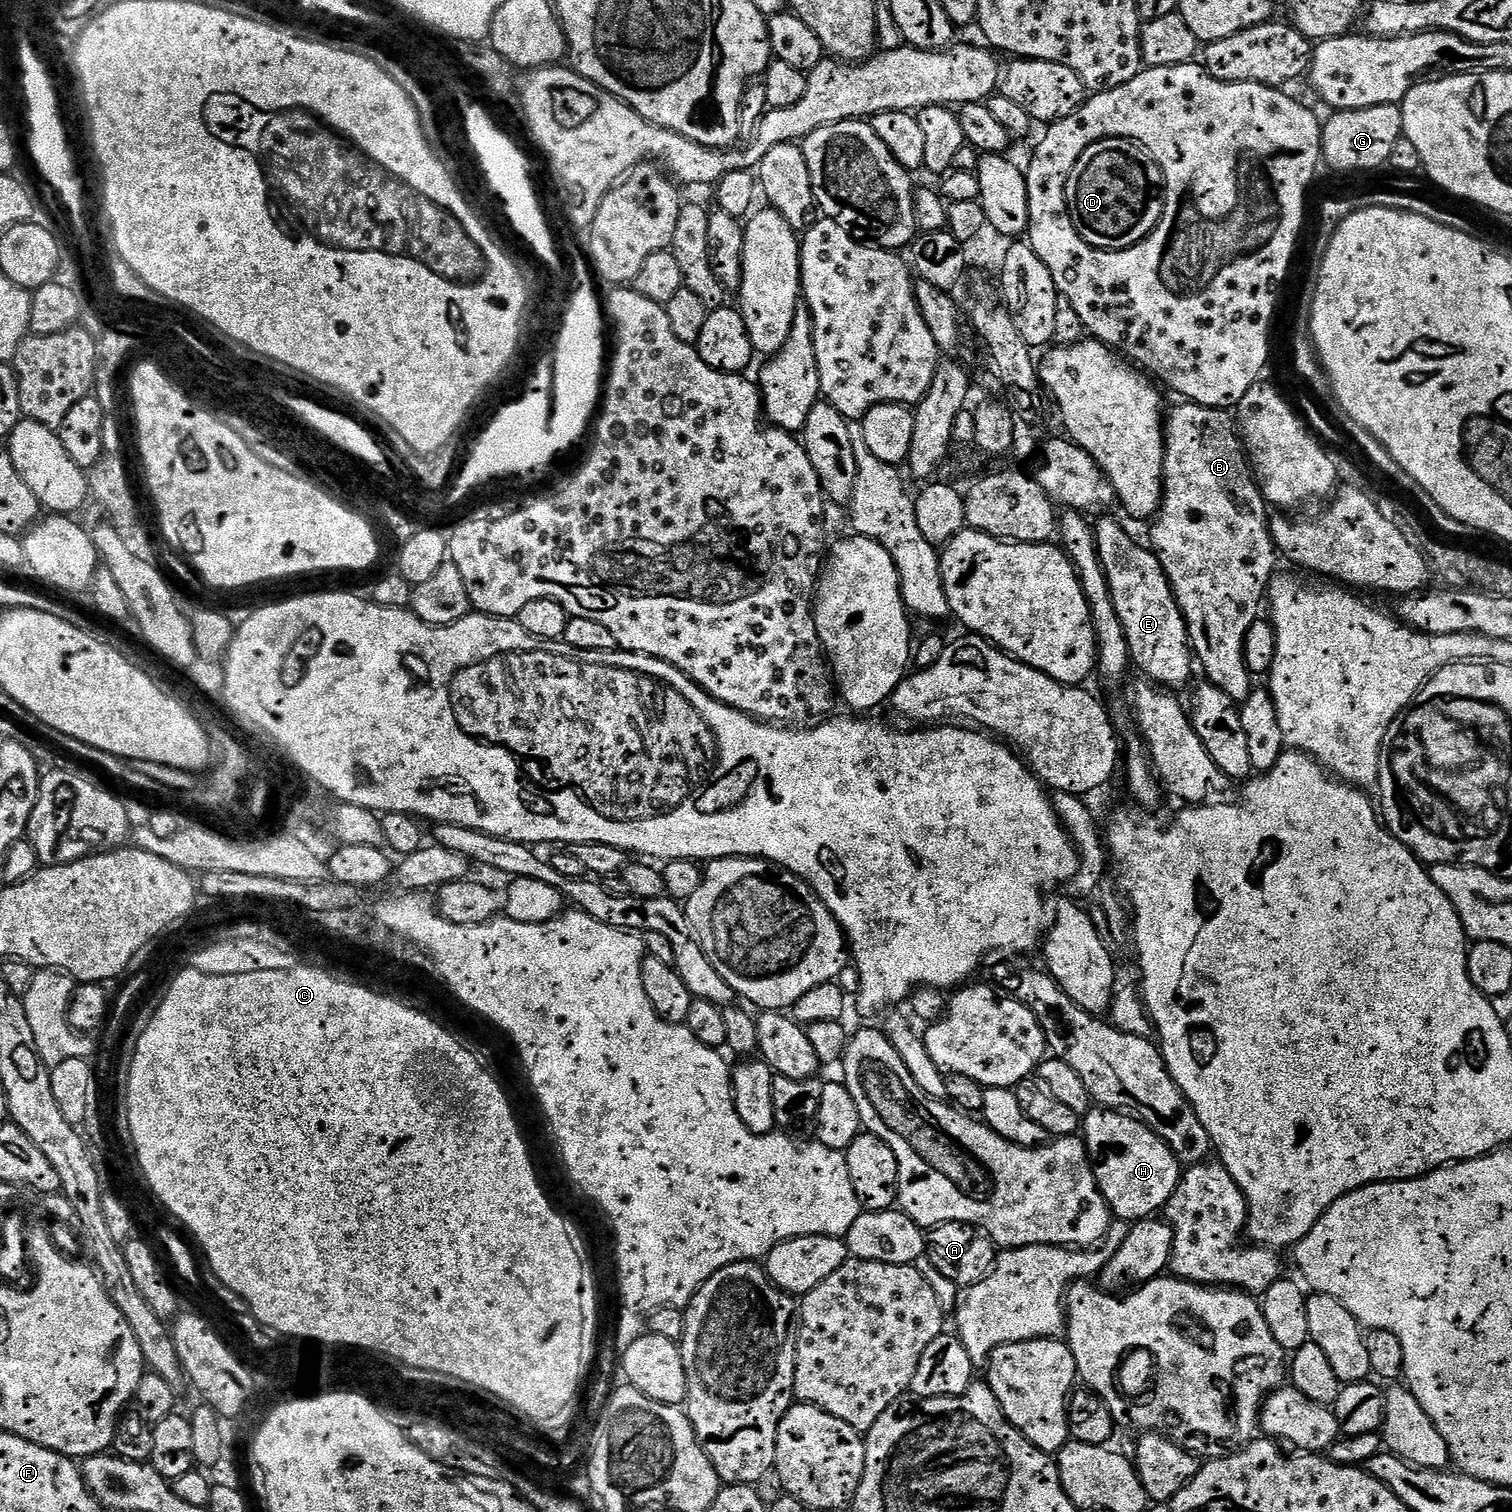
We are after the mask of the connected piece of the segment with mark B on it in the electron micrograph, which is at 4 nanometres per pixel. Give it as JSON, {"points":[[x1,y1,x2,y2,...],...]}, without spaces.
{"points":[[1184,402,1181,405,1181,408,1176,408,1172,413,1170,411,1167,413,1164,425,1164,502,1160,505,1159,512,1156,513,1150,524,1150,527,1152,527,1150,547,1160,560,1162,570,1172,587,1172,593,1176,596,1180,613,1184,615,1184,621,1188,627,1188,638,1195,659,1198,661,1199,667,1200,664,1204,667,1203,679,1209,684,1218,686,1218,690,1222,690,1222,694,1230,694,1232,700,1243,702,1250,698,1254,689,1253,674,1248,668,1248,663,1244,660,1244,639,1250,630,1250,626,1254,626,1254,622,1261,619,1260,603,1265,603,1268,586,1272,583,1273,575,1277,571,1278,553,1276,544,1272,540,1270,508,1253,476,1252,467,1245,455,1244,443,1241,440,1238,424,1233,413,1223,408,1211,408,1191,402]]}

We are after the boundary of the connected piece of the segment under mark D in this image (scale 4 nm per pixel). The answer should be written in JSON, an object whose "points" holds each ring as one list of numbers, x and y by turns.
{"points":[[1121,136,1110,138,1109,140,1099,140,1091,144,1082,154,1082,158,1078,158,1074,170,1070,170,1068,181,1062,187,1066,194,1066,202,1068,203,1068,217,1074,222,1080,237,1090,246,1102,248,1110,252,1120,252,1124,248,1133,248,1135,244,1141,244,1154,231,1156,224,1164,213,1164,172,1160,169,1160,165,1156,163,1155,158,1144,147,1137,144,1134,140,1124,140]]}

